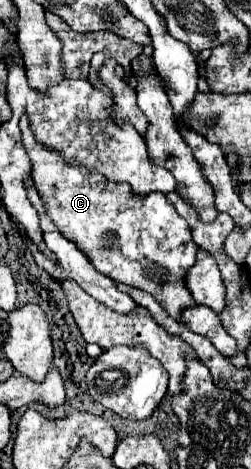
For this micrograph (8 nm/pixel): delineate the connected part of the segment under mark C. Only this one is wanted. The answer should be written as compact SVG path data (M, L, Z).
M25 114L21 116L19 128L21 128L21 142L31 158L31 166L33 166L31 174L35 186L43 198L47 214L57 224L61 234L67 240L75 242L101 274L109 276L115 282L129 284L133 288L149 292L153 298L159 300L159 304L169 312L169 316L179 320L181 310L195 304L193 298L189 296L189 290L185 288L185 272L187 268L191 268L191 264L195 264L195 254L199 248L197 244L193 244L189 236L189 226L185 224L185 220L181 220L181 216L177 216L177 212L173 212L173 206L165 200L165 194L161 192L145 194L145 196L133 194L127 182L113 182L95 170L69 164L57 150L45 148L41 142L35 140L35 134Z

